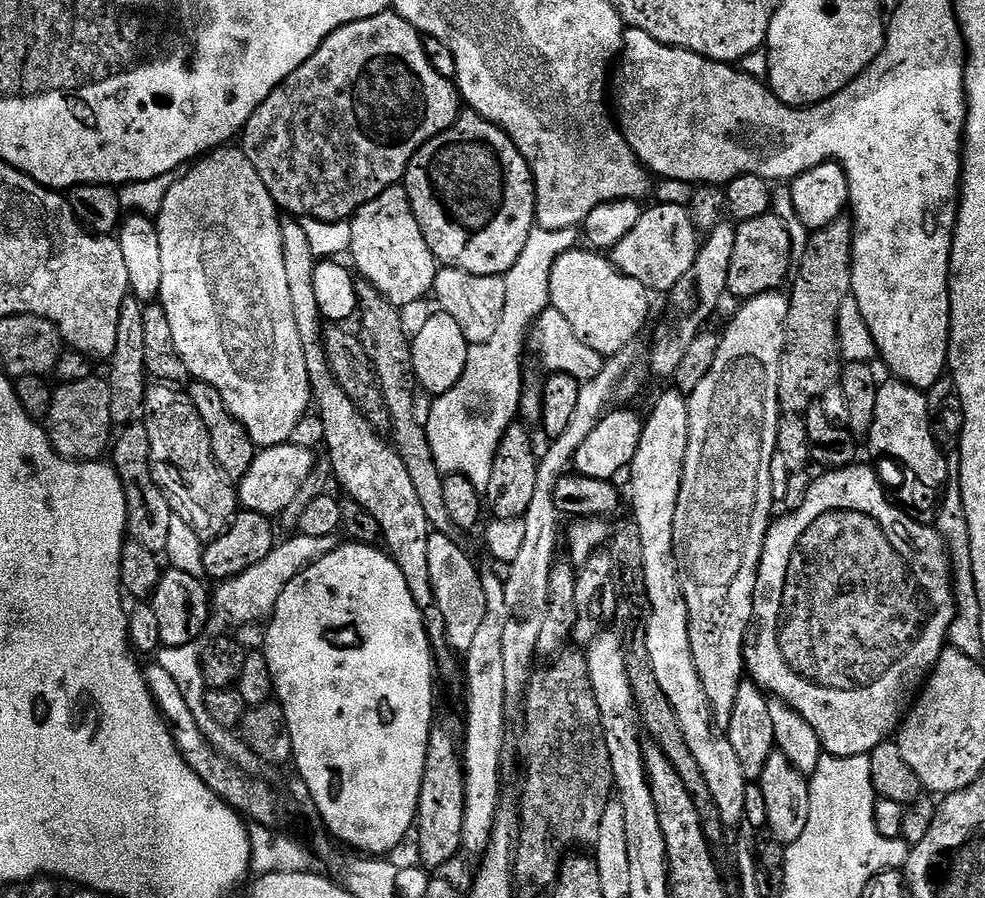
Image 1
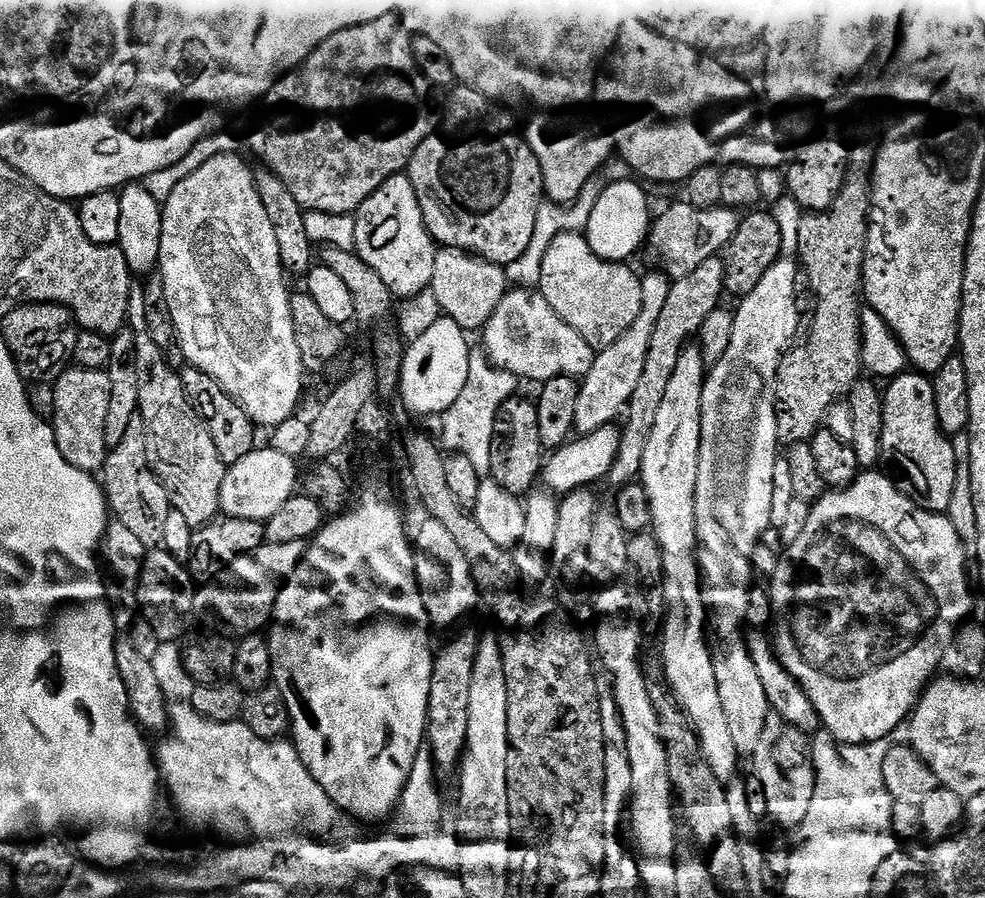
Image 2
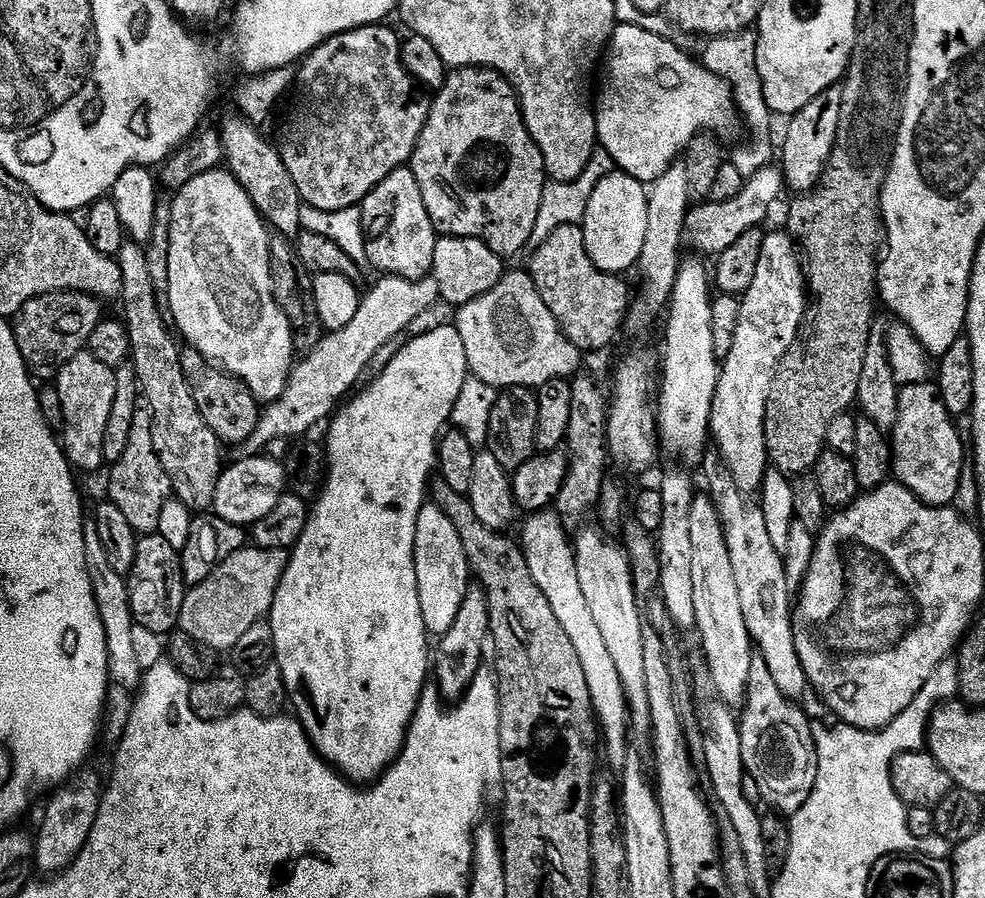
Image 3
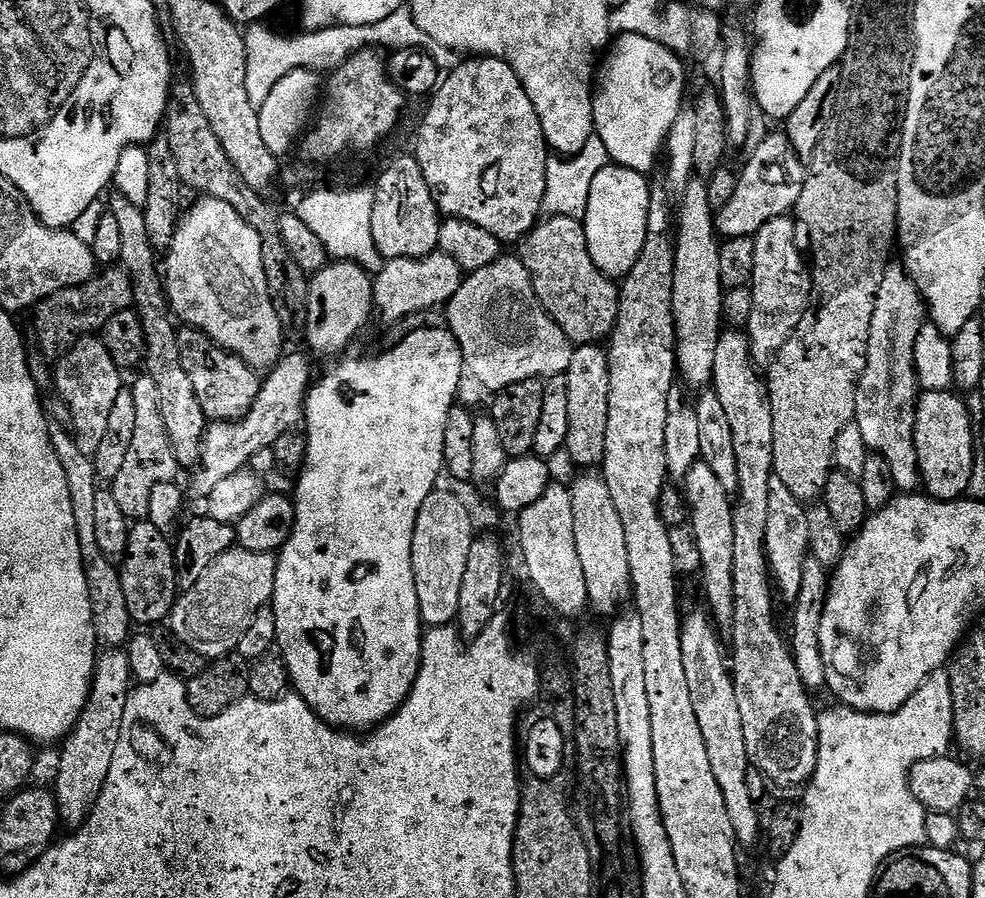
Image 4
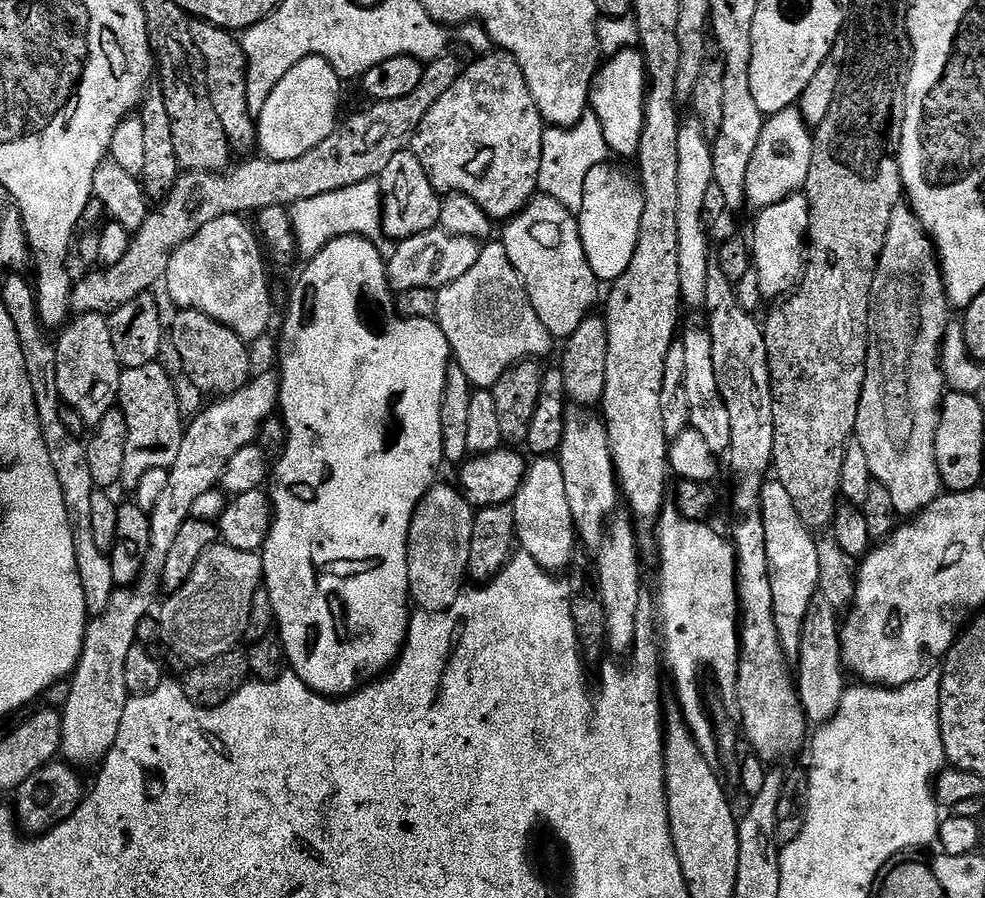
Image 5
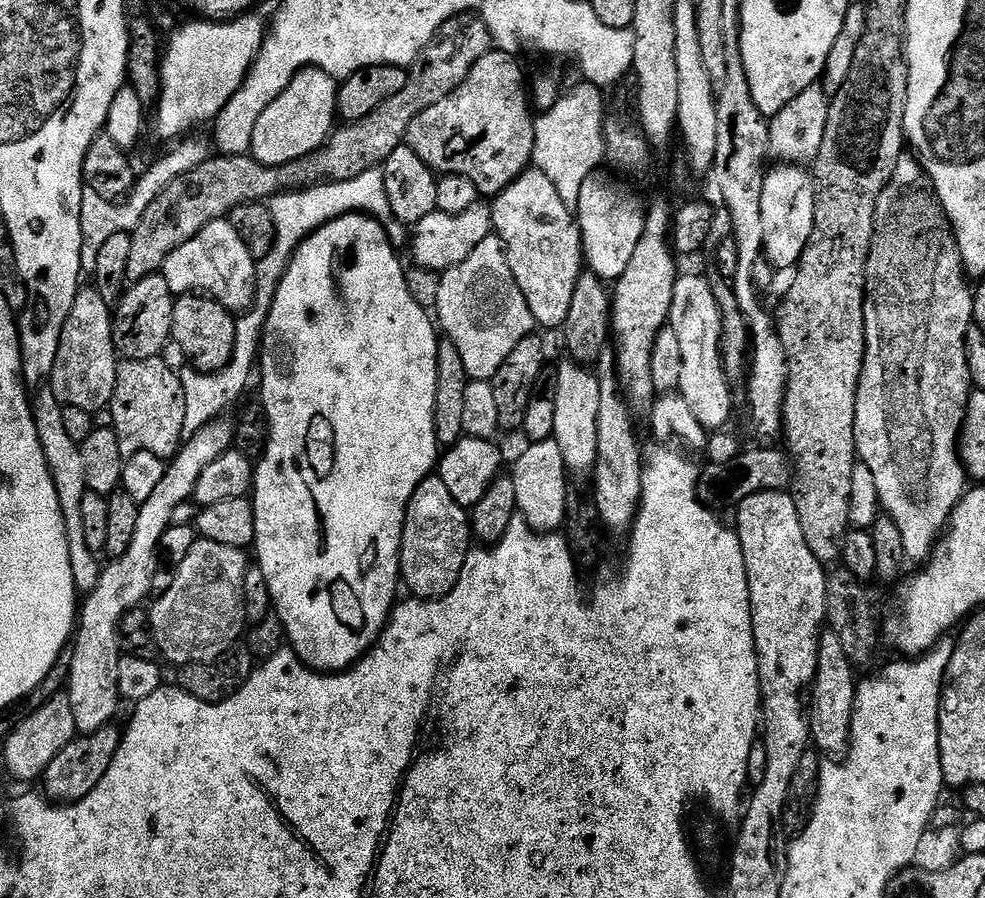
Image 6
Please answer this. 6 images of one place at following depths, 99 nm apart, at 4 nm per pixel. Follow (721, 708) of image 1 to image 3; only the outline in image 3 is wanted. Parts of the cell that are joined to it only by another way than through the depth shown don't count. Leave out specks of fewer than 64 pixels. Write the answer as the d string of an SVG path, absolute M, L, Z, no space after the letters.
M769 231L758 254L754 282L750 282L750 290L744 292L740 301L734 346L730 346L730 354L722 361L710 429L715 451L724 459L737 486L749 494L763 484L764 474L770 467L764 429L770 386L782 358L800 332L805 311L806 272L797 241L787 231Z

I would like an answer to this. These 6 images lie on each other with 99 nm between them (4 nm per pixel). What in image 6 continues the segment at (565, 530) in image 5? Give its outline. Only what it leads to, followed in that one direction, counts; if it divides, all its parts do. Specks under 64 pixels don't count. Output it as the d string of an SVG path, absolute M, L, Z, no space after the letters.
M554 439L543 440L537 444L529 443L528 449L516 460L510 469L514 482L516 507L525 524L534 532L552 534L564 527L564 515L570 503L568 497L568 479L570 473L564 467L562 450Z

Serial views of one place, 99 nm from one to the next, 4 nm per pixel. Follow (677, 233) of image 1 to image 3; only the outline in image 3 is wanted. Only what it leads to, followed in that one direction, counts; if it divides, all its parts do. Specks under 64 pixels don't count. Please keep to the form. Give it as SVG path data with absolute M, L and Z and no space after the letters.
M769 166L758 170L753 177L745 179L744 189L734 198L726 202L700 202L695 206L689 207L688 217L684 223L687 243L693 244L700 253L708 258L715 258L734 246L734 241L742 238L746 230L760 228L763 220L772 212L772 207L776 204L776 199L786 192L784 183L784 173L779 167Z

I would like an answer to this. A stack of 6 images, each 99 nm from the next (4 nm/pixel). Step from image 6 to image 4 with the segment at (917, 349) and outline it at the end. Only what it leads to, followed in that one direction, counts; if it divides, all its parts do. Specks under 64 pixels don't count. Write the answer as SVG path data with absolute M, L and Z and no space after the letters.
M896 262L889 263L882 278L880 296L875 300L868 361L858 386L854 422L862 429L862 438L866 438L868 449L886 458L886 463L894 473L897 489L904 494L915 493L922 484L914 442L916 402L920 393L914 346L925 320L926 309L918 286L912 283L903 266Z

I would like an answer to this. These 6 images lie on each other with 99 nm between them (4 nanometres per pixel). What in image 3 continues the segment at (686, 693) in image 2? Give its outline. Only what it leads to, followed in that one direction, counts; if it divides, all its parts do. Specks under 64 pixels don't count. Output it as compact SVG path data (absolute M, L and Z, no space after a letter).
M685 259L678 270L678 278L674 282L674 290L672 291L672 299L669 300L666 309L666 321L668 325L664 328L664 360L662 356L662 375L658 380L658 407L655 409L656 422L658 425L658 444L661 449L664 448L672 456L677 456L685 465L699 465L704 459L704 453L710 444L710 429L712 426L712 403L714 402L714 394L718 390L718 378L722 367L721 361L716 359L716 351L714 350L714 326L712 325L712 298L714 295L714 284L710 279L710 268L703 264L705 261Z

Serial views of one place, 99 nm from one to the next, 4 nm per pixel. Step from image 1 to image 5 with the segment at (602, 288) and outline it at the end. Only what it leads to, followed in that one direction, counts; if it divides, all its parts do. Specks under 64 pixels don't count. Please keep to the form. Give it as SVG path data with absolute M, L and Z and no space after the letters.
M537 194L503 228L502 243L514 270L526 286L534 314L542 318L542 326L546 326L552 337L560 342L567 341L595 309L592 307L600 296L601 288L594 270L590 270L588 265L580 237L579 219L566 210L562 202Z

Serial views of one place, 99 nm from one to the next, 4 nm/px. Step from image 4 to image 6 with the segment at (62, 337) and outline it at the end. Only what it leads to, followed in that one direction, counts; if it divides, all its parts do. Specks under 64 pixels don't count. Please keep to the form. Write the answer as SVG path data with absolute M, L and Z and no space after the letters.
M468 14L450 20L440 27L419 60L411 65L406 86L402 86L394 98L386 98L386 102L366 114L366 118L340 126L344 128L337 127L324 147L317 152L274 168L259 164L248 154L220 154L182 175L182 178L175 179L151 203L137 228L130 233L132 249L128 267L129 281L157 275L163 269L166 258L170 258L178 246L190 242L190 238L194 238L215 220L231 217L238 206L268 202L273 196L295 192L297 188L312 188L315 184L358 178L358 174L366 174L366 170L381 167L390 154L394 154L394 150L401 148L407 141L410 122L414 122L422 110L430 110L434 102L442 102L442 98L458 90L458 86L466 82L466 74L474 70L478 58L493 51L493 48L492 33L483 19Z

